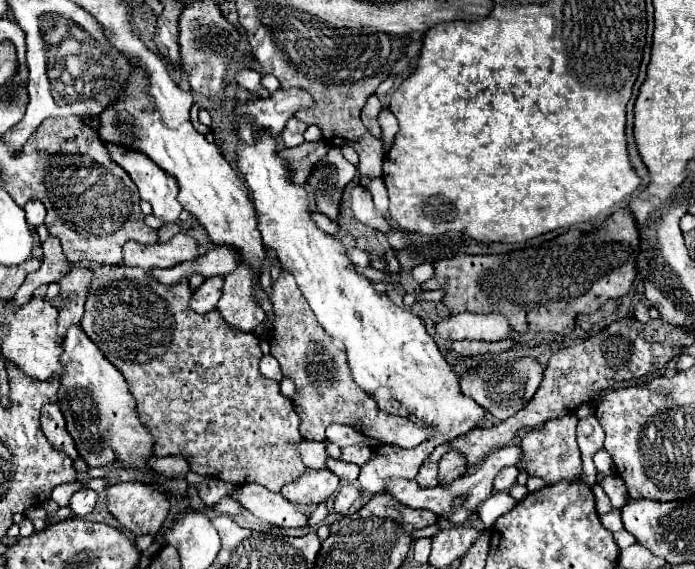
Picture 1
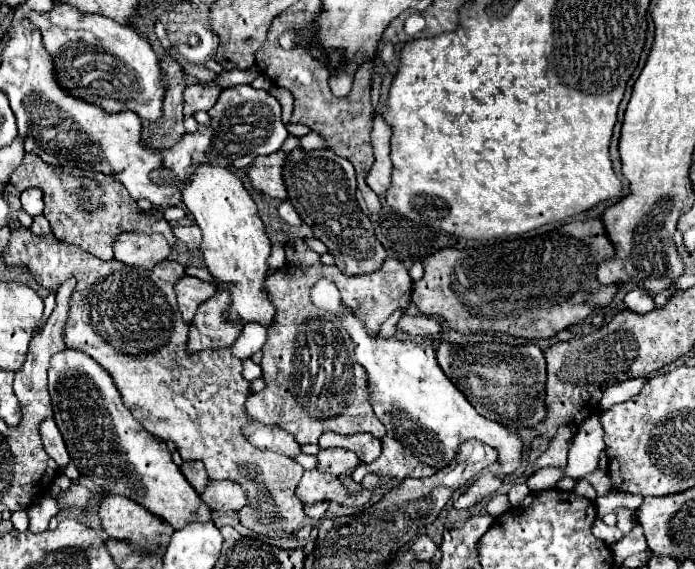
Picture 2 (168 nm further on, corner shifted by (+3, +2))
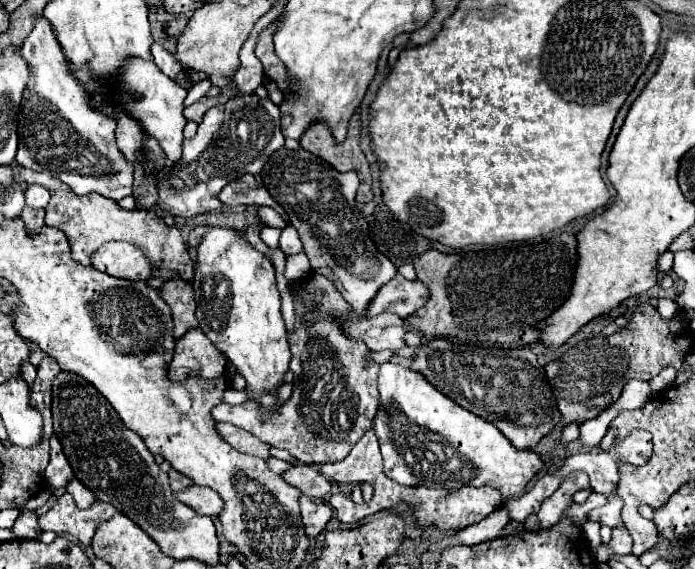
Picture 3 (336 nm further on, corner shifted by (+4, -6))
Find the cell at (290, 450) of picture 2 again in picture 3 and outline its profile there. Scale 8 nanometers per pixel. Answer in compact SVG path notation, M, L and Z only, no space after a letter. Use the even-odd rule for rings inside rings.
M218 423L216 425L220 435L232 445L236 447L238 451L244 451L248 455L258 455L262 459L270 459L270 445L264 443L262 439L258 439L256 435L248 433L248 431L242 431L240 427L234 427L230 423Z

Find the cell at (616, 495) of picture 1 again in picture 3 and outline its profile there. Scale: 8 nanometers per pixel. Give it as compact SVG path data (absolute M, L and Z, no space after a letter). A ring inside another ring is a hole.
M584 473L570 475L570 477L542 503L537 513L540 527L544 529L556 524L560 520L563 512L574 502L572 499L574 493L580 491L580 489L592 491L590 481L588 481L588 475L584 475Z

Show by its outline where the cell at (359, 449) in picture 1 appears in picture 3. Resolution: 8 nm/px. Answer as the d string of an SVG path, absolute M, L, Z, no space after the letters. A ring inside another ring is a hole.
M296 465L290 471L284 473L284 479L288 479L288 483L292 483L294 487L300 487L300 491L308 497L328 497L332 483L318 471L314 471L310 465Z

